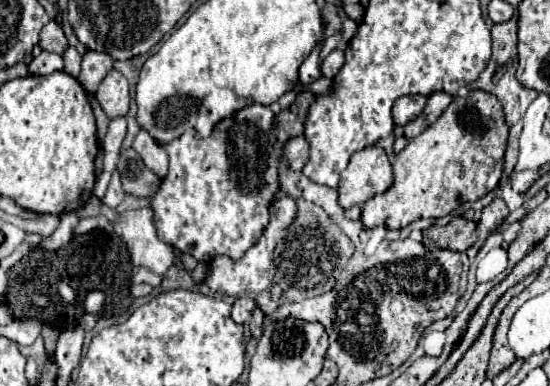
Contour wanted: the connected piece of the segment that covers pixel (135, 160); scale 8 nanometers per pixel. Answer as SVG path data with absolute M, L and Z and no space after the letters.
M126 149L118 159L118 173L128 195L152 197L160 189L160 177L146 169L142 157L134 149Z

